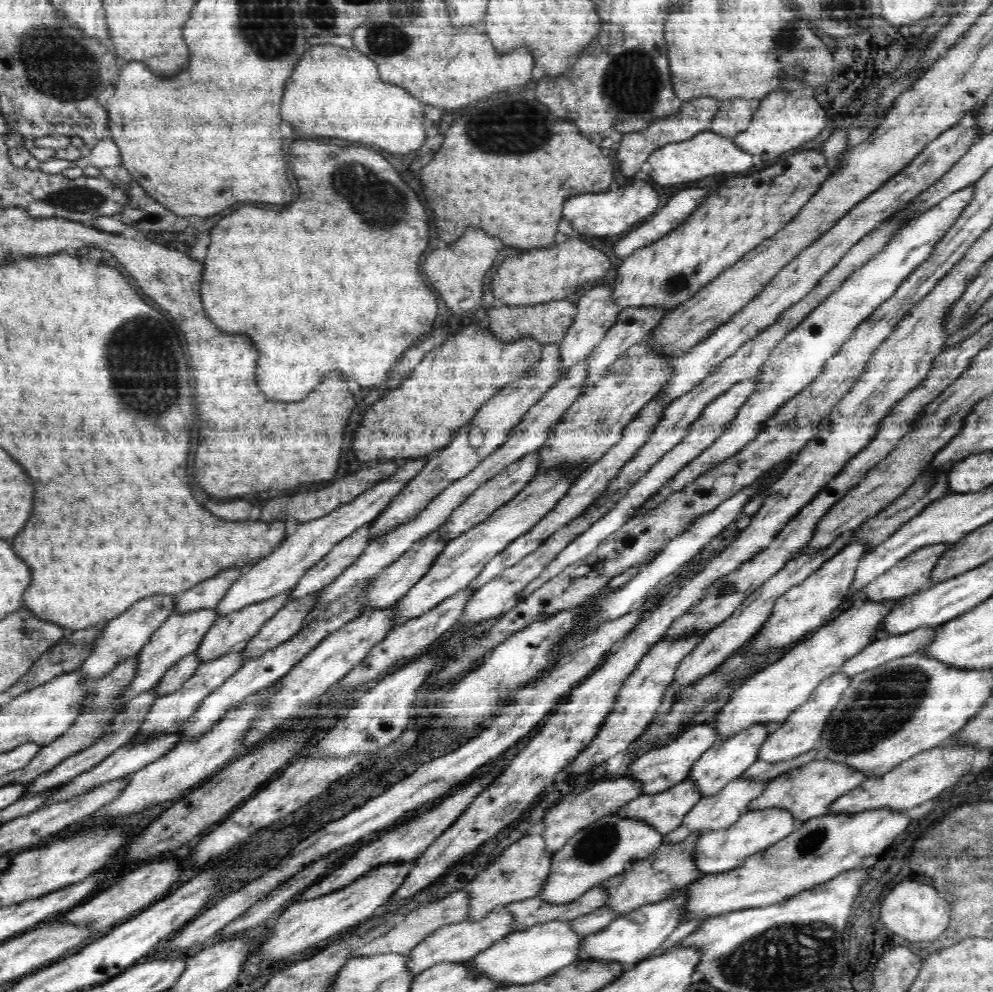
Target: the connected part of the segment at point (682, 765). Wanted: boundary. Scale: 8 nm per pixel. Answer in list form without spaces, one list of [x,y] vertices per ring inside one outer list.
[[[694,723],[686,732],[682,732],[678,738],[674,738],[674,740],[670,740],[670,742],[658,746],[658,748],[652,748],[642,756],[638,756],[630,764],[628,777],[634,778],[640,784],[640,790],[644,795],[664,792],[682,781],[688,781],[691,765],[703,752],[712,748],[717,741],[715,728],[710,728],[710,725],[706,723]]]

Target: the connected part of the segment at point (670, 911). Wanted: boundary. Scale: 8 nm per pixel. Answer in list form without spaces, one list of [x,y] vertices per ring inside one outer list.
[[[685,890],[679,891],[666,900],[635,908],[628,914],[618,916],[602,930],[586,935],[582,938],[579,955],[582,954],[583,958],[587,960],[621,963],[626,967],[644,961],[679,925],[680,911],[684,902],[682,893],[685,893]]]

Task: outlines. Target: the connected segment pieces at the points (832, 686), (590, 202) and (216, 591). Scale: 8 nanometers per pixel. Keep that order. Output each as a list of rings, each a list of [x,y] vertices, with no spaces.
[[[837,673],[824,679],[812,691],[810,698],[802,706],[796,707],[794,712],[791,712],[790,716],[787,716],[787,719],[781,724],[772,727],[766,741],[762,744],[762,748],[758,751],[758,761],[762,763],[786,763],[798,759],[809,750],[815,749],[827,717],[838,704],[851,679],[843,673]]]
[[[634,182],[630,186],[618,188],[616,192],[598,192],[578,194],[566,200],[564,220],[578,232],[578,235],[608,238],[622,235],[650,218],[663,204],[658,200],[658,192],[654,186],[646,182]]]
[[[228,567],[213,577],[196,583],[196,586],[178,595],[172,616],[197,609],[215,608],[228,592],[230,584],[236,582],[243,571],[240,567]]]

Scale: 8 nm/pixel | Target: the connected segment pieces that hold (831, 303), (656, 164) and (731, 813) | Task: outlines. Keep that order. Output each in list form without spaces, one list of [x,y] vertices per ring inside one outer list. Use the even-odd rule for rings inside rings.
[[[968,184],[948,198],[937,203],[936,206],[924,211],[924,214],[916,216],[914,222],[902,228],[884,248],[882,248],[872,260],[866,262],[852,276],[848,277],[830,296],[820,302],[800,324],[794,327],[772,348],[768,358],[760,368],[756,391],[748,396],[738,415],[729,422],[724,434],[718,440],[708,446],[700,456],[680,469],[658,492],[654,493],[647,501],[646,506],[640,506],[635,510],[634,517],[641,517],[653,508],[656,508],[670,493],[678,492],[684,485],[699,475],[706,472],[711,466],[726,460],[727,457],[737,453],[743,445],[747,445],[758,434],[759,427],[774,413],[782,408],[783,404],[798,394],[818,373],[822,372],[828,360],[850,338],[854,329],[863,321],[879,304],[888,300],[898,285],[923,261],[930,256],[934,245],[950,230],[954,221],[962,214],[963,208],[971,200],[975,185]]]
[[[705,129],[698,135],[691,137],[686,141],[672,141],[671,144],[663,145],[656,149],[648,158],[652,165],[652,179],[662,186],[668,184],[678,184],[678,182],[688,182],[688,180],[698,180],[704,176],[712,174],[742,175],[744,170],[750,166],[754,168],[756,159],[748,152],[741,150],[731,138],[721,136],[712,132],[711,129]]]
[[[738,778],[726,784],[720,792],[712,796],[702,797],[683,817],[683,821],[672,832],[663,835],[663,842],[666,844],[676,844],[682,842],[686,837],[697,834],[698,832],[714,831],[722,828],[728,828],[739,819],[739,816],[748,812],[747,805],[750,801],[759,795],[766,786],[766,780],[744,780]]]

